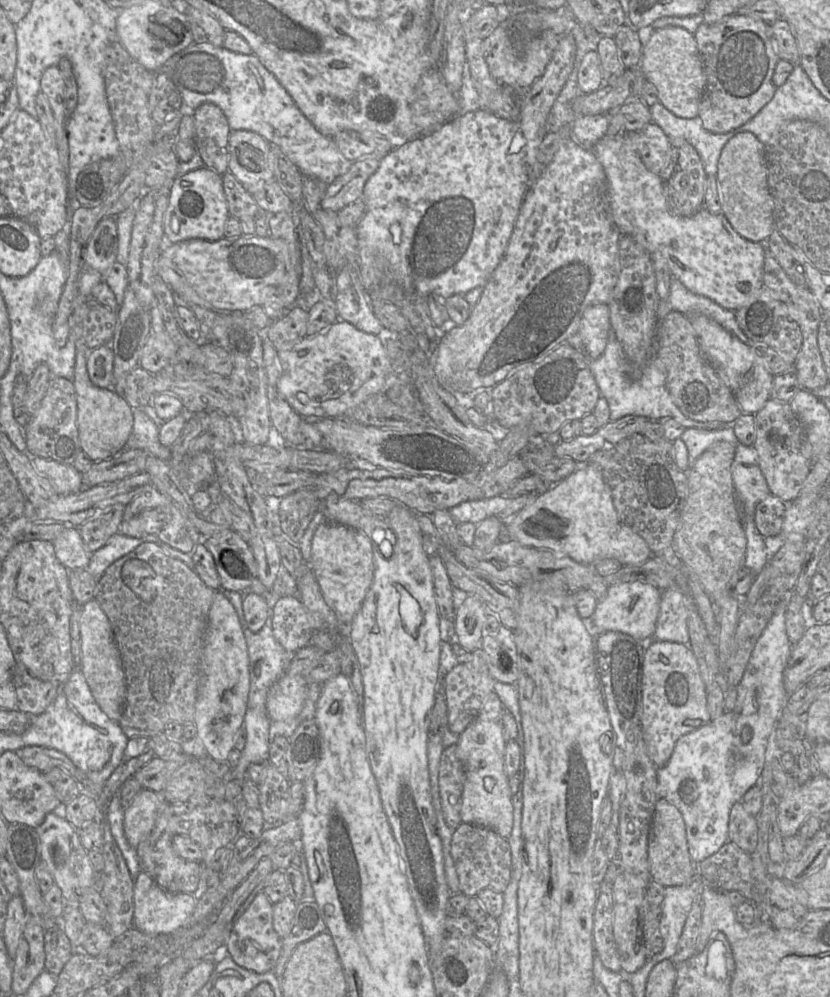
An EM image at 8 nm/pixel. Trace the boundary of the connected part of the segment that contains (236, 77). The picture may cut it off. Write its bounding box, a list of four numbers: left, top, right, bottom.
[161,43,353,184]

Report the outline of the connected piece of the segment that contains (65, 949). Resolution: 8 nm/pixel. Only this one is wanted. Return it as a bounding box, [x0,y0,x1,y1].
[44,925,76,976]

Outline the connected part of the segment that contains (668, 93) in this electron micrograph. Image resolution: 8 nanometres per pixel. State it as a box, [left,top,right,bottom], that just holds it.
[640,26,706,118]

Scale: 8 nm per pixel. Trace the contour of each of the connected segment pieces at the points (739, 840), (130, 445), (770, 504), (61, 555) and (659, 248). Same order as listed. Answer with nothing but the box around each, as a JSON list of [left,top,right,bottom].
[[728,801,760,854],[124,408,171,461],[754,494,787,537],[52,525,92,570],[591,134,766,311]]

